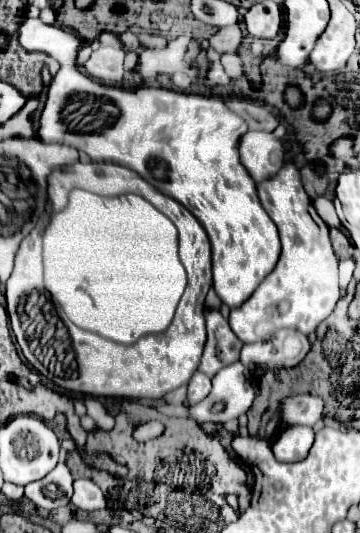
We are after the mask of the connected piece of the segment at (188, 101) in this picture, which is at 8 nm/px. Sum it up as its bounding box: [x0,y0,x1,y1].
[20,18,280,308]

